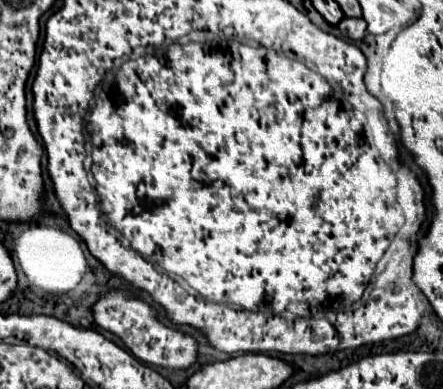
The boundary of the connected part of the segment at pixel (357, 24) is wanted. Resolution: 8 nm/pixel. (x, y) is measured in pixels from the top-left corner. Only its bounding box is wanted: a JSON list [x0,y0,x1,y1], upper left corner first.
[338,17,366,41]

